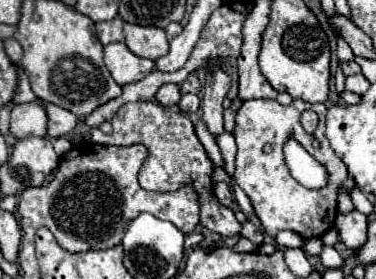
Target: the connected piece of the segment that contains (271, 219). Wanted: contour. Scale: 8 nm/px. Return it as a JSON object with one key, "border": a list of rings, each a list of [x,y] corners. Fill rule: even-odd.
{"border":[[[249,99],[243,101],[243,105],[235,115],[233,135],[237,143],[237,157],[235,157],[233,177],[237,185],[245,191],[245,195],[251,199],[255,215],[259,217],[265,233],[271,237],[275,237],[283,229],[291,229],[305,239],[323,235],[333,225],[337,215],[337,189],[341,185],[347,189],[347,193],[353,189],[353,179],[349,177],[345,163],[331,151],[329,141],[325,137],[325,115],[327,109],[323,103],[313,105],[299,99],[295,99],[287,107],[279,105],[273,99]],[[305,109],[311,109],[319,115],[319,125],[315,131],[315,137],[321,143],[319,149],[311,145],[313,135],[309,135],[299,123],[299,115]],[[287,137],[295,137],[295,141],[299,141],[307,149],[307,153],[311,153],[321,165],[325,165],[327,185],[323,189],[307,189],[291,177],[287,163],[283,161],[283,141],[287,141]],[[263,145],[271,145],[273,151],[265,153]]]}

